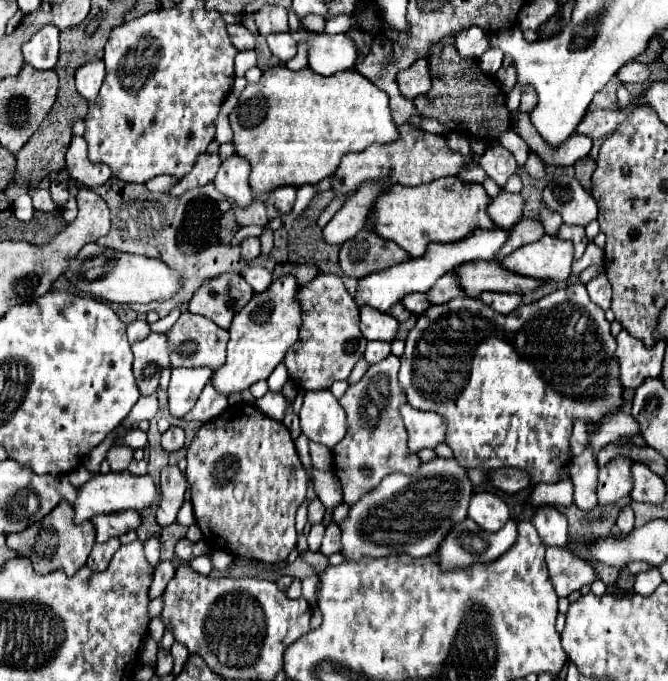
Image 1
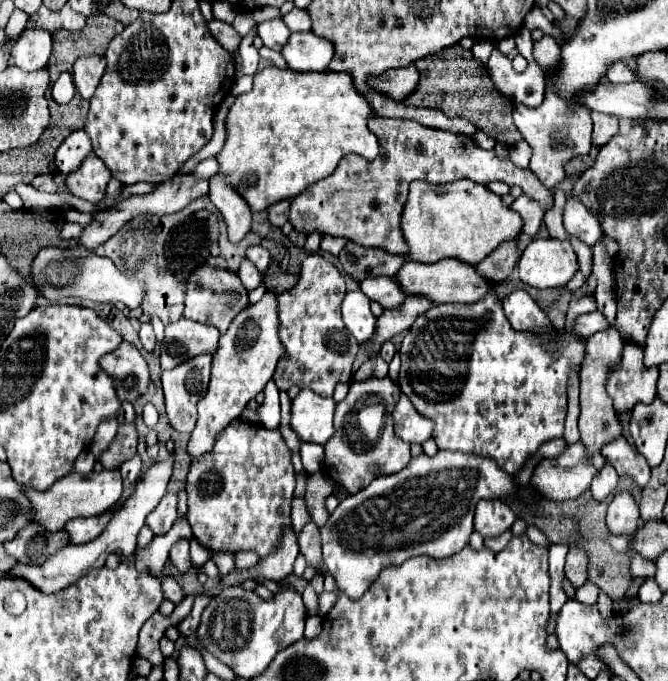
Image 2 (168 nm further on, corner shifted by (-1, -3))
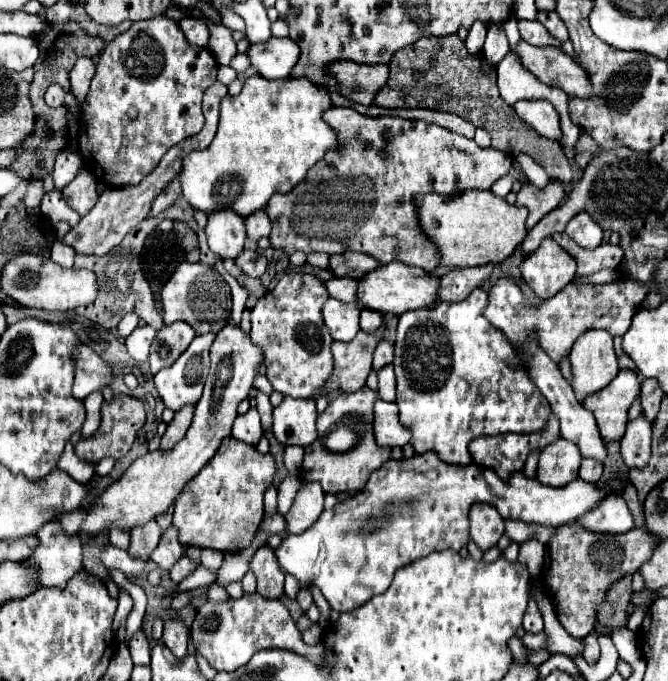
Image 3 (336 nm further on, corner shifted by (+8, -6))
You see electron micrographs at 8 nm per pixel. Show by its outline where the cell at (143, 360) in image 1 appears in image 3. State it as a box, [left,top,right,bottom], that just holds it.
[72,346,112,400]

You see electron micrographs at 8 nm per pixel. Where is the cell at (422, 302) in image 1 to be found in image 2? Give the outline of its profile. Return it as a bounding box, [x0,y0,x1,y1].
[359,277,405,309]

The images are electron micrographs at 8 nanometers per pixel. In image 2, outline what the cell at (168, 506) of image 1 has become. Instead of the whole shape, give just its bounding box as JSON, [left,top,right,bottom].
[145,491,179,535]

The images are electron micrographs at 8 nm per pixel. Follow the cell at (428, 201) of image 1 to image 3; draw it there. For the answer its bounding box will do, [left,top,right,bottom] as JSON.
[418,190,528,268]

